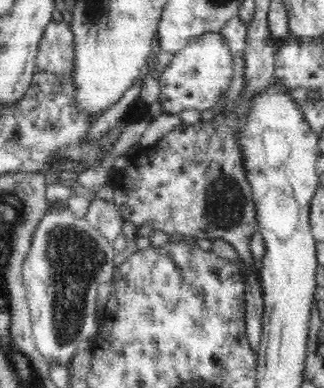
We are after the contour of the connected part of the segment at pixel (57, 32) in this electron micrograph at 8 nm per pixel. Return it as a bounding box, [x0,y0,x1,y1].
[36,22,75,75]

